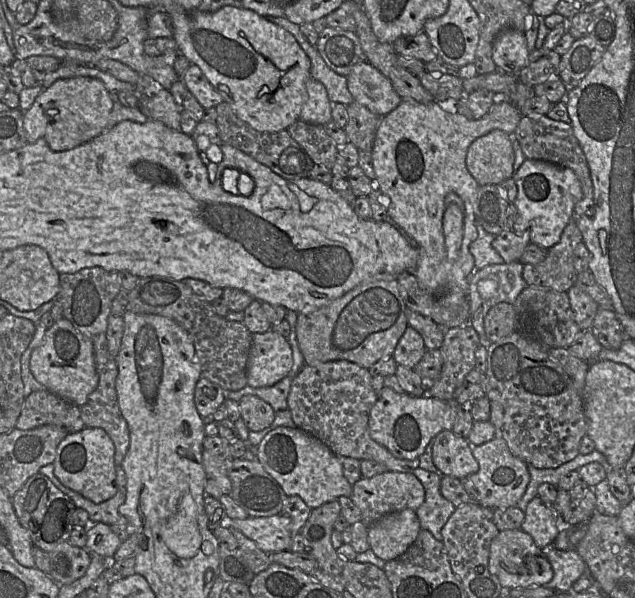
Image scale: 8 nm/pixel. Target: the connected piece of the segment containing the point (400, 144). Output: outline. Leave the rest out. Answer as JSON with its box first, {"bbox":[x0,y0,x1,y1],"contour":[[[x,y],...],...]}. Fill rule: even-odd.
{"bbox":[371,100,523,293],"contour":[[[402,100],[394,110],[381,118],[371,149],[379,190],[383,193],[387,204],[387,221],[397,227],[407,239],[413,239],[417,243],[419,258],[414,275],[420,287],[428,293],[437,293],[445,285],[458,285],[464,291],[469,290],[470,281],[476,270],[469,247],[478,237],[474,206],[480,185],[467,169],[467,151],[474,140],[492,130],[514,134],[523,116],[510,101],[496,102],[481,119],[470,120],[448,104],[436,100],[424,104]],[[449,192],[456,193],[464,202],[464,235],[460,254],[456,260],[449,260],[447,257],[443,231],[445,198]]]}

